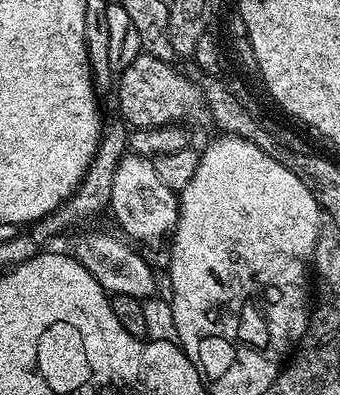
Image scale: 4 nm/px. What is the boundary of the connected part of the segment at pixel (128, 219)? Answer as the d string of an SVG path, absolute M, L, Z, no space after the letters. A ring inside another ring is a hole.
M125 154L121 158L117 170L113 174L113 190L109 205L110 215L115 215L117 223L123 227L122 235L135 240L159 240L162 236L170 237L175 231L175 223L179 221L179 196L165 182L161 182L155 169L154 159L146 156Z

